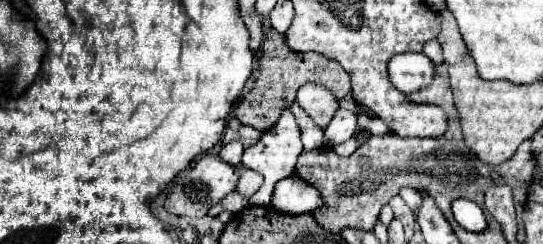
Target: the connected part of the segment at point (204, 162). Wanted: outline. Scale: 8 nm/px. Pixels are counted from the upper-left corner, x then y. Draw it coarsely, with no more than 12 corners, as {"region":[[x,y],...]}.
{"region":[[201,156],[165,200],[175,216],[203,218],[231,194],[239,170]]}

